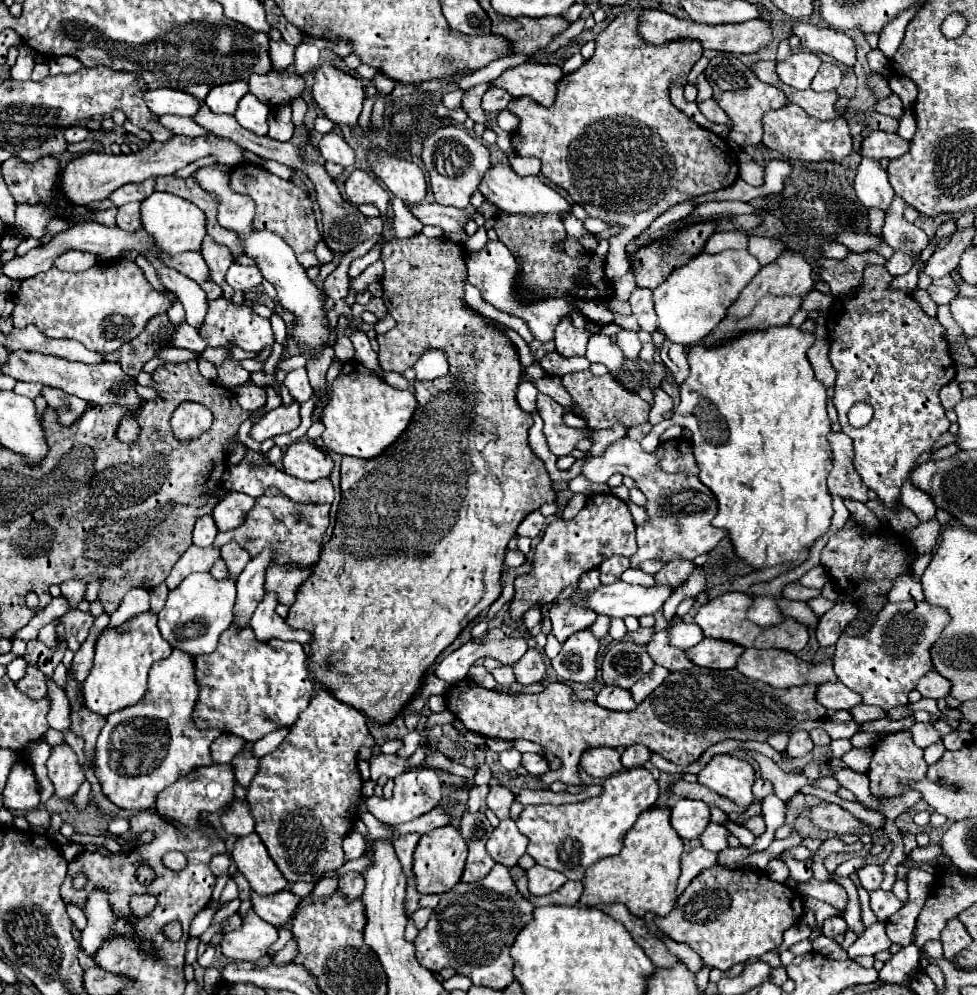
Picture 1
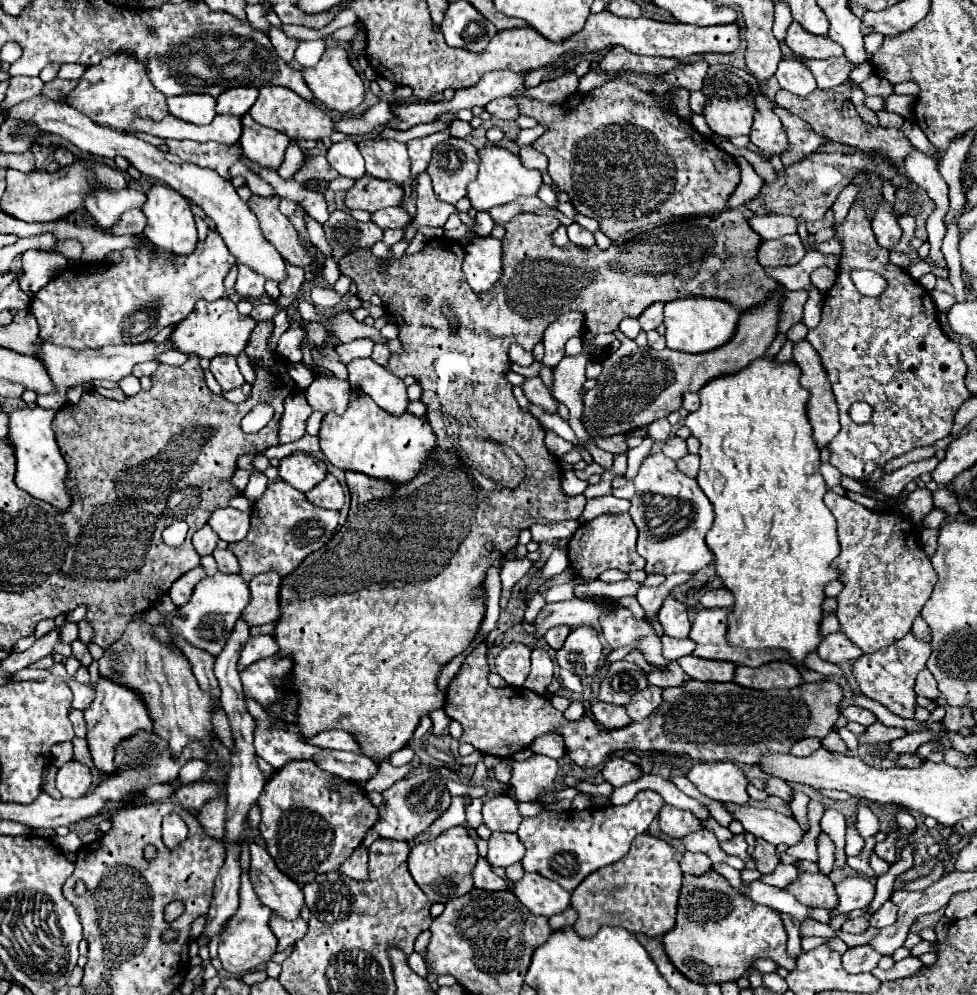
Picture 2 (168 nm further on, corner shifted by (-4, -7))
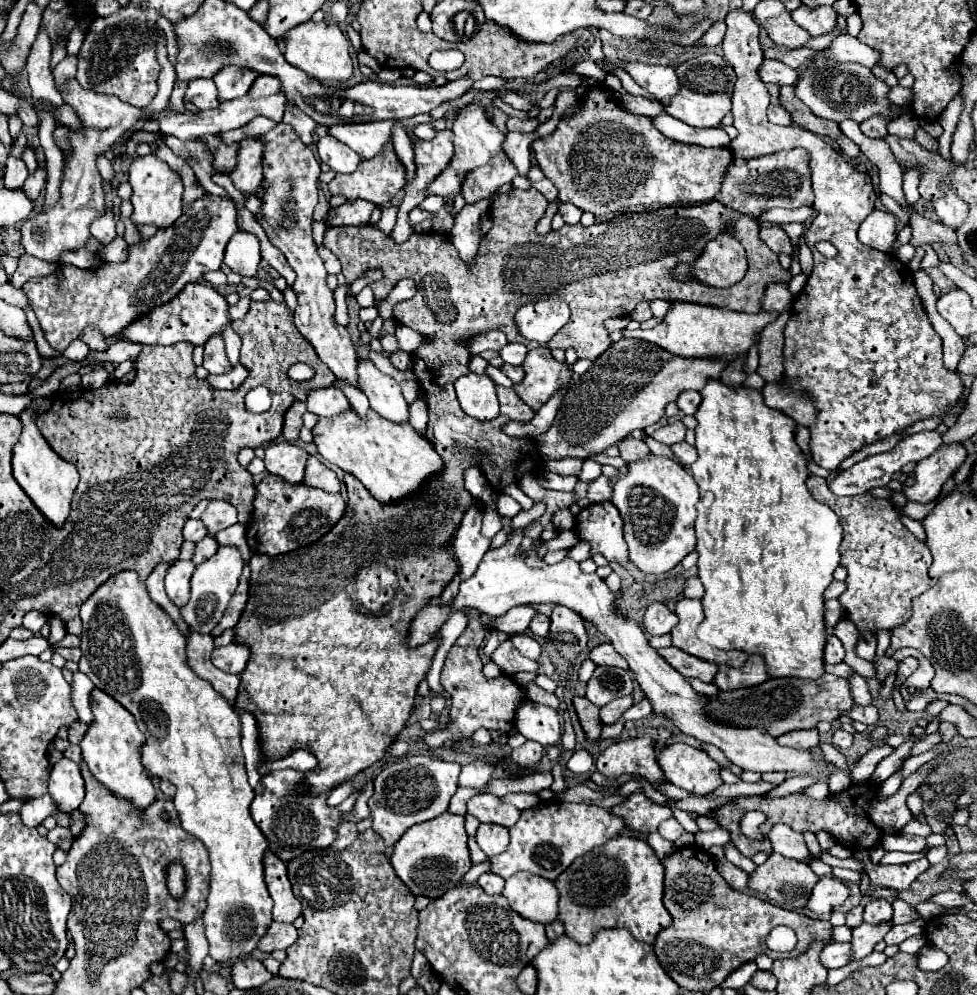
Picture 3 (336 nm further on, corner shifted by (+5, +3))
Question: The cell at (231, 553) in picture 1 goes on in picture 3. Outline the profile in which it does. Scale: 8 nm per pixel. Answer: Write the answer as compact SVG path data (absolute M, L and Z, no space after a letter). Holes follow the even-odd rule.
M207 535L207 537L203 537L201 541L197 541L195 543L195 553L193 553L193 557L191 557L191 561L195 563L195 565L199 565L199 563L203 563L205 559L209 559L215 551L217 551L217 541L211 537L211 535Z

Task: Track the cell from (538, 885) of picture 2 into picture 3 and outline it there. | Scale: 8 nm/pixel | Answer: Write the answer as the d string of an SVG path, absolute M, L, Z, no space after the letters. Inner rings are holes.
M517 873L505 881L503 895L511 909L529 921L549 925L557 919L559 893L553 881L533 873Z

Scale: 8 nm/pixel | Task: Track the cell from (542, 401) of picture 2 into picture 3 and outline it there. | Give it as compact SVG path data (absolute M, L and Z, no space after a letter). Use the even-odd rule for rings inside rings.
M509 363L501 365L501 371L513 381L513 383L521 383L523 381L523 367L513 367Z

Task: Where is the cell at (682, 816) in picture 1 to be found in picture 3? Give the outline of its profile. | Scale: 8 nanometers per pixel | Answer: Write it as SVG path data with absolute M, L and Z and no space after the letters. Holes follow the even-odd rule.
M641 793L629 795L623 803L615 805L611 809L611 813L617 815L617 817L623 817L625 827L629 827L633 831L639 831L639 833L657 831L657 825L661 821L673 817L669 807L661 807Z

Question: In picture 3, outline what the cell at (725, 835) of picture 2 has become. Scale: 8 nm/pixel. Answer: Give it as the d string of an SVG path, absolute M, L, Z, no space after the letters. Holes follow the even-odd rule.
M651 735L617 741L599 755L595 767L609 779L631 773L647 777L651 783L665 783L663 773L655 761L653 745L655 741Z

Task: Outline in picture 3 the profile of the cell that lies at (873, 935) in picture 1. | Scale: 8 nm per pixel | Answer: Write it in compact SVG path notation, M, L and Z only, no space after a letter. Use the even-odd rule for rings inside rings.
M829 943L821 949L821 965L825 969L837 969L851 961L851 945L849 943Z

